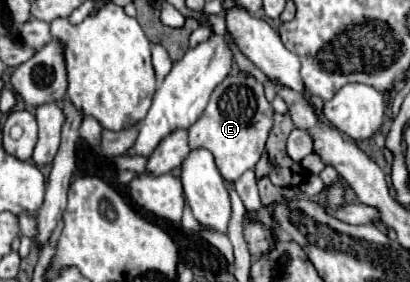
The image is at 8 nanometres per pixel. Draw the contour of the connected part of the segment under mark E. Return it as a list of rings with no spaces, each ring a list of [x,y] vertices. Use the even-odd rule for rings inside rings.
[[[248,73],[228,75],[212,93],[208,107],[198,123],[188,131],[190,147],[206,147],[212,151],[224,179],[236,181],[246,169],[254,169],[264,153],[264,143],[272,129],[274,109],[264,97],[264,87]]]

